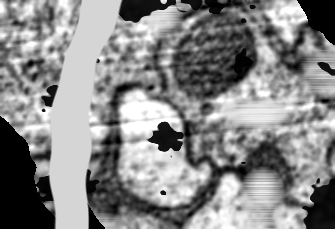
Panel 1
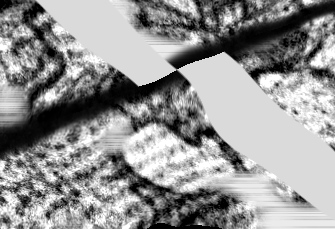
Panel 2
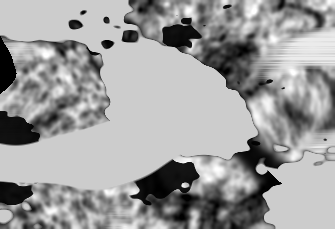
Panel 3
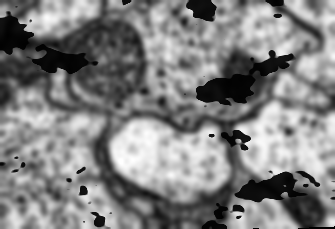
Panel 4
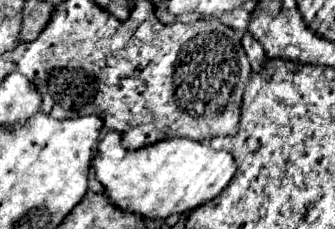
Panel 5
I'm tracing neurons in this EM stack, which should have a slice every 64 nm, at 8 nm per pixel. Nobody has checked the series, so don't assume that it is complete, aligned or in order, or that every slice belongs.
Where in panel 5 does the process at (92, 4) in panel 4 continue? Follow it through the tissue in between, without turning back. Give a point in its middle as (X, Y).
(276, 24)

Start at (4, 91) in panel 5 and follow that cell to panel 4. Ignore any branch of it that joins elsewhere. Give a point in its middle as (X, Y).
(286, 88)

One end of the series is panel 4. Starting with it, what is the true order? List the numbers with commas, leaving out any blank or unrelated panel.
4, 3, 2, 1, 5

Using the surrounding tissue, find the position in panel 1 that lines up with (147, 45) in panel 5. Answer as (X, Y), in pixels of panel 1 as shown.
(276, 86)

